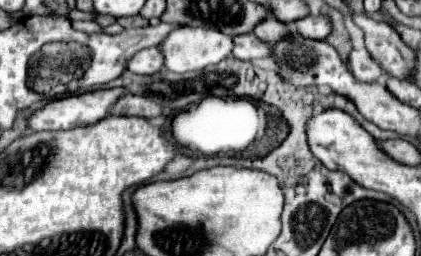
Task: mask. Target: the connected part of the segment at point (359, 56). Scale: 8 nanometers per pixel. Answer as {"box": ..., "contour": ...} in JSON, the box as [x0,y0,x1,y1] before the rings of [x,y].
{"box":[348,48,382,82],"contour":[[[366,48],[362,50],[352,50],[350,62],[348,62],[350,72],[358,82],[380,82],[382,80],[382,68],[378,62],[368,54]]]}

